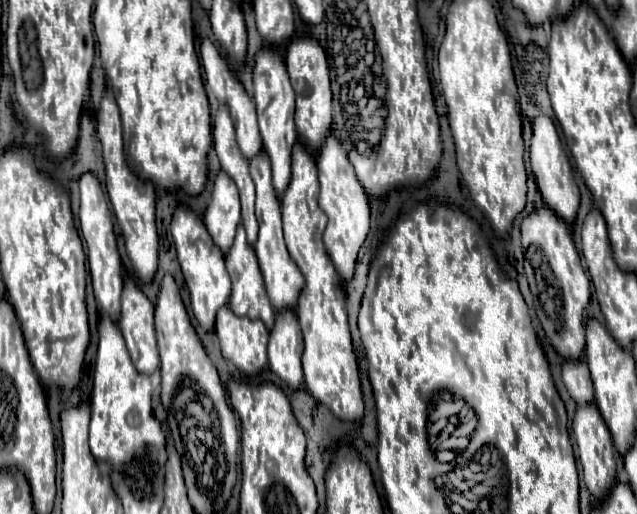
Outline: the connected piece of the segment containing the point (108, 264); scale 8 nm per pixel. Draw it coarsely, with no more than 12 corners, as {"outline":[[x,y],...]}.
{"outline":[[93,173],[79,181],[79,223],[101,313],[119,319],[123,267]]}

